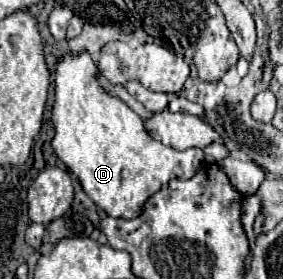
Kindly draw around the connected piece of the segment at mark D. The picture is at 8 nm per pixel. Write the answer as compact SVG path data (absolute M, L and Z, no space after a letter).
M88 53L66 55L64 59L60 59L56 67L56 103L52 107L52 123L56 127L52 147L58 159L70 169L70 173L74 173L80 179L86 195L114 219L140 217L146 201L160 187L168 185L168 181L174 177L178 179L194 177L196 171L200 169L200 163L202 165L206 163L202 149L178 151L152 139L142 129L142 119L126 103L104 93L104 85L100 83L100 79L96 79L96 63Z

